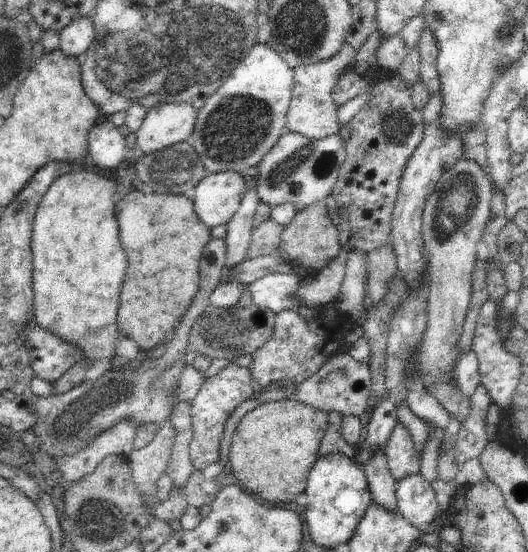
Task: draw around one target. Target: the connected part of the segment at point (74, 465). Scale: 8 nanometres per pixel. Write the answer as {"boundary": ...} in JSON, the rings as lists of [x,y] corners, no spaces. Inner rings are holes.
{"boundary":[[[132,421],[118,422],[90,442],[84,451],[57,461],[57,469],[62,472],[62,477],[69,484],[73,484],[90,475],[106,456],[125,455],[127,457],[134,450],[137,426],[139,425]]]}

